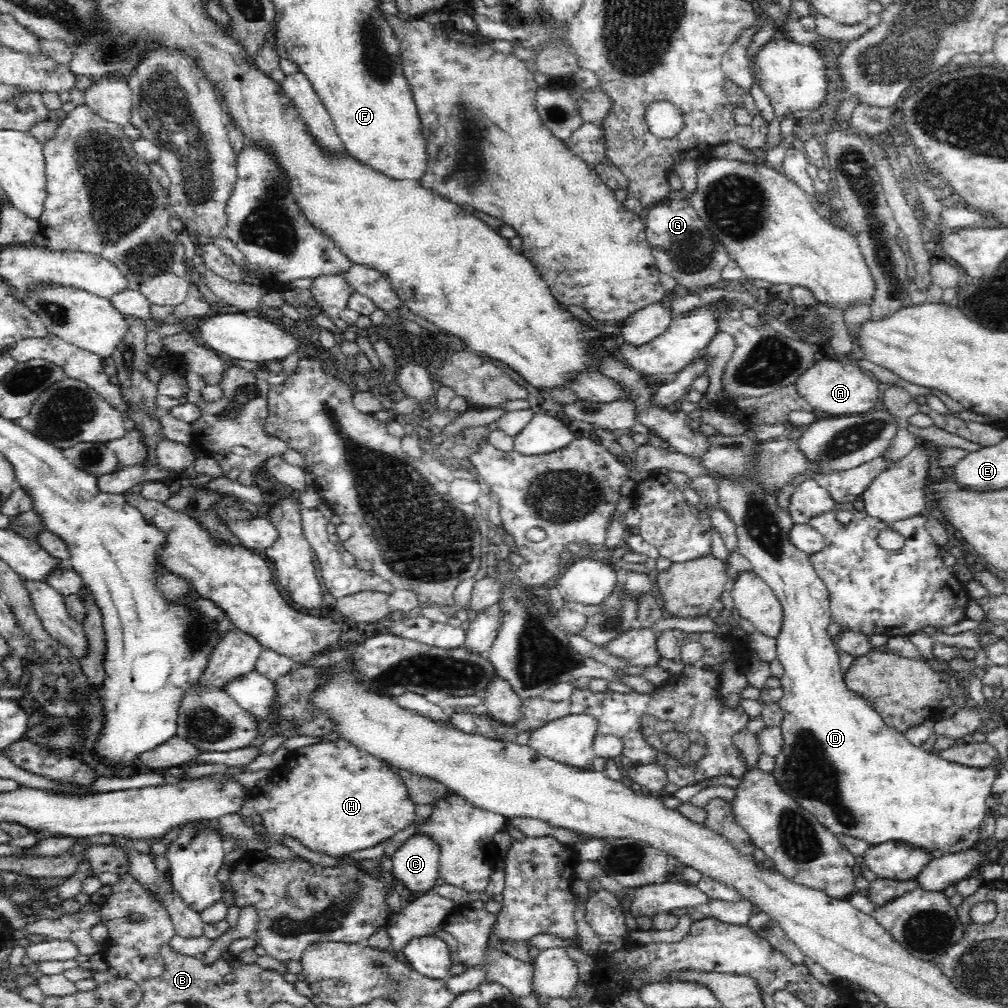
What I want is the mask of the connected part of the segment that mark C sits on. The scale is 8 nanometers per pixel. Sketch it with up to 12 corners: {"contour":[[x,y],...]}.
{"contour":[[411,836],[393,855],[406,904],[433,892],[438,849]]}

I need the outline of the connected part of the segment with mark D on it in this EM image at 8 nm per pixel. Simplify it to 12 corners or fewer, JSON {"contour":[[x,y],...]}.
{"contour":[[720,480],[783,606],[772,775],[833,833],[978,842],[991,770],[914,747],[847,689],[789,512]]}

